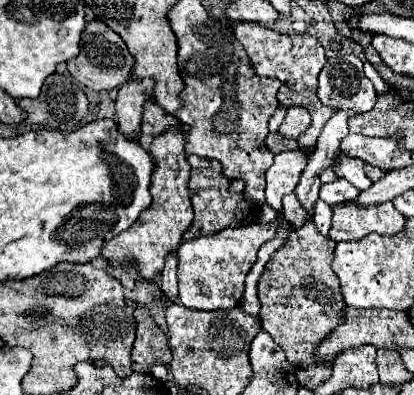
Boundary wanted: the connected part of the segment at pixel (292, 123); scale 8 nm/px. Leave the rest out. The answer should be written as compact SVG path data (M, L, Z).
M290 107L278 133L292 137L292 139L298 139L298 135L308 129L308 121L310 121L310 113L304 107Z

